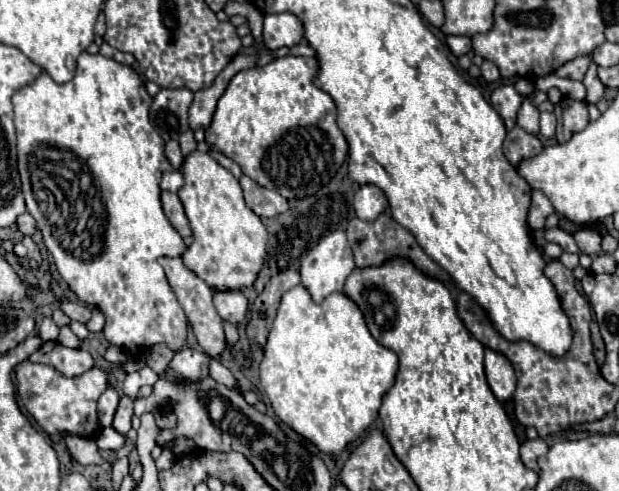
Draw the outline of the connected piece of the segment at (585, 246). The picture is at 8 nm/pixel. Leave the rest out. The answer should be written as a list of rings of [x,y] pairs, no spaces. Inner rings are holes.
[[[583,228],[579,232],[575,232],[575,242],[577,242],[579,250],[589,256],[601,254],[601,234],[591,228]]]

